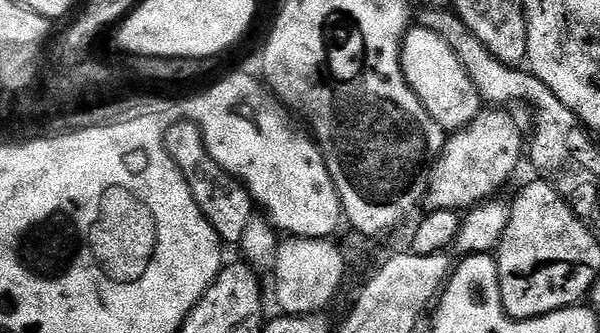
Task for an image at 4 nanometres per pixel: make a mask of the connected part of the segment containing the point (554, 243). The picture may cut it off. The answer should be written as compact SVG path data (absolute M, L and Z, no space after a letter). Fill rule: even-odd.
M545 180L529 181L517 193L517 198L508 206L508 221L501 241L495 248L497 274L501 288L501 302L512 317L536 317L535 311L523 311L525 305L537 301L545 291L545 261L553 261L553 255L561 255L561 249L575 249L575 233L583 233L584 222L572 213L571 207Z

